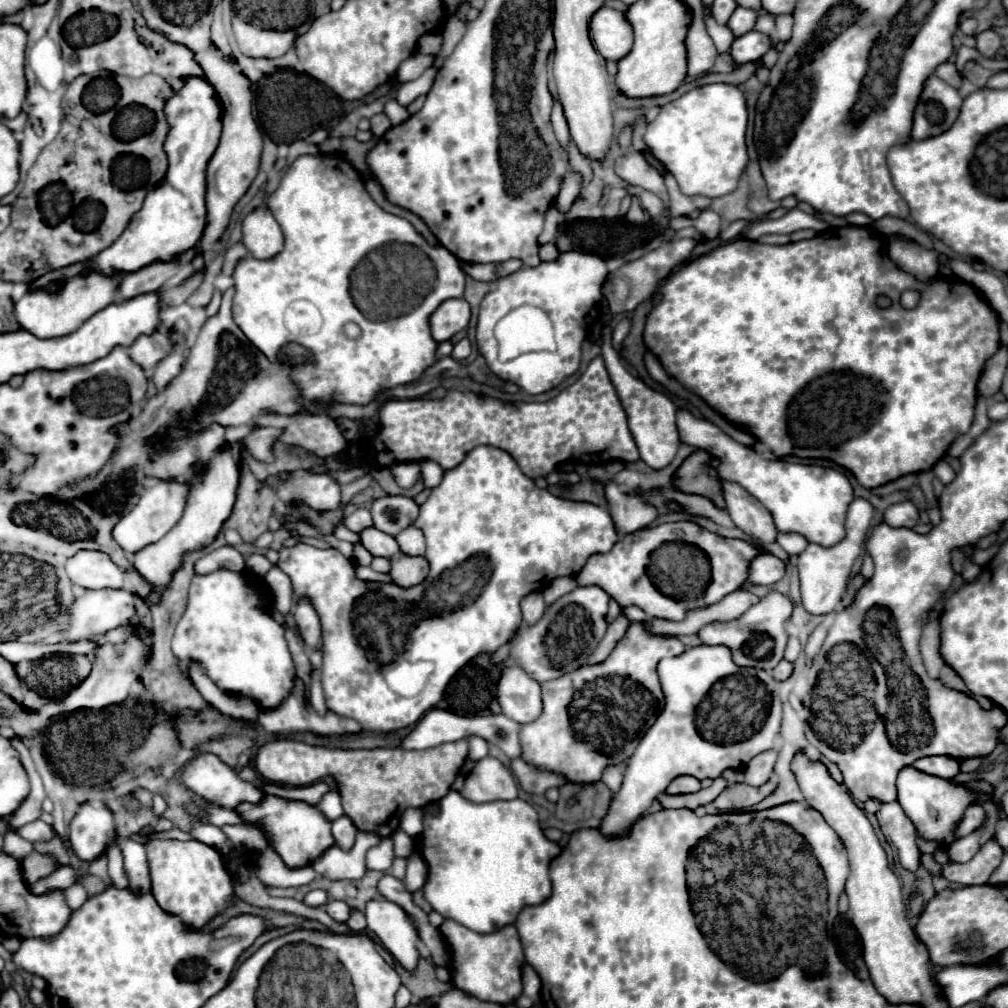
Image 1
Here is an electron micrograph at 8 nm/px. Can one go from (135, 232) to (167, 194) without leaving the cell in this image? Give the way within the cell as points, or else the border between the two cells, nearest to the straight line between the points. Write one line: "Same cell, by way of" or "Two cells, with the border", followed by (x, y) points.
Same cell, by way of (155, 218)

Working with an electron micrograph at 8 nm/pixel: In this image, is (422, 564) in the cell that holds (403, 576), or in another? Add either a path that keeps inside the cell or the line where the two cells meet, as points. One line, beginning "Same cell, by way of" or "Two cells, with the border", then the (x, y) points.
Same cell, by way of (409, 564)

